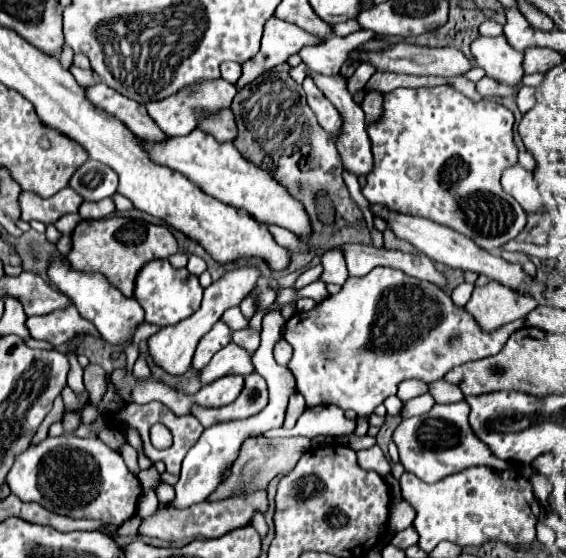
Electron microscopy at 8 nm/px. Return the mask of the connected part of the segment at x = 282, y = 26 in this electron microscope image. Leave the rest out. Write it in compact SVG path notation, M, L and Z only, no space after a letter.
M272 17L266 23L260 51L252 59L242 63L242 77L236 83L236 87L244 87L252 83L256 77L260 77L264 71L270 71L272 67L286 63L288 57L296 55L302 47L322 45L324 41L326 39L306 33L296 25L280 21L278 17Z

